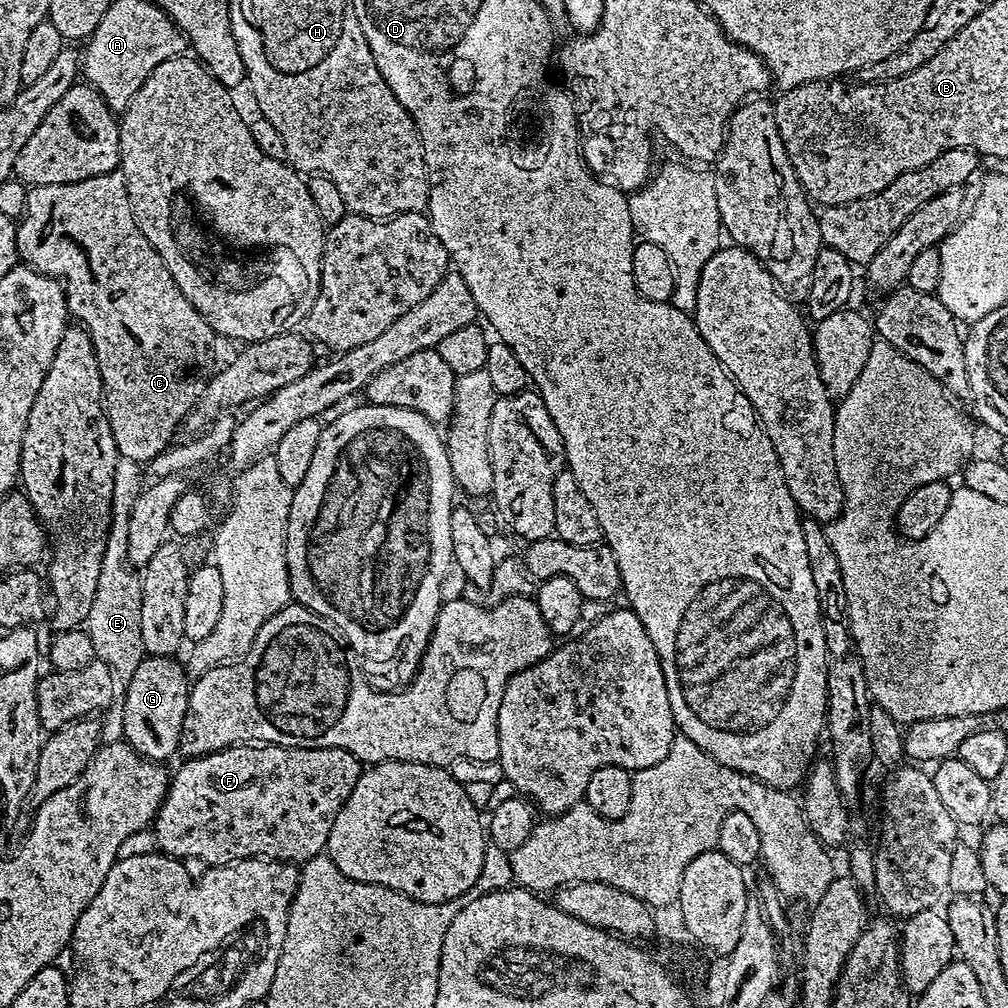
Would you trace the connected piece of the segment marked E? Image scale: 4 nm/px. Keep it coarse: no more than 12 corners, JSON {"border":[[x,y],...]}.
{"border":[[113,513],[86,621],[122,680],[146,658],[128,513]]}

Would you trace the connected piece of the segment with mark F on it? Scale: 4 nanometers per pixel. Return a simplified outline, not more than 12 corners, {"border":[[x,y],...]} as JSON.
{"border":[[248,742],[171,773],[155,847],[204,866],[328,847],[362,771]]}

